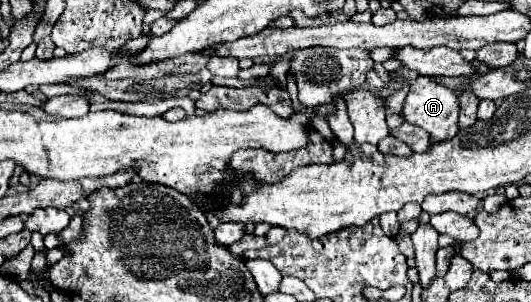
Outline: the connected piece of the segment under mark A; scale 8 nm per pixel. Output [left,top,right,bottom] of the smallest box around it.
[403,76,459,142]

